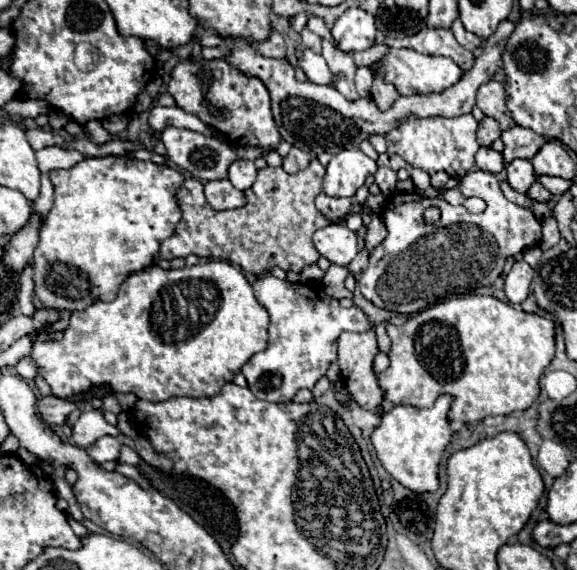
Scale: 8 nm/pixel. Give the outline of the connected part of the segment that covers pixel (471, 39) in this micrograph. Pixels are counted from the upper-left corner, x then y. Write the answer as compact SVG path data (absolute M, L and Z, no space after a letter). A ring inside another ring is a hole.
M456 20L456 22L452 24L452 32L454 32L454 36L456 36L458 44L460 44L460 46L464 46L466 50L470 50L470 52L472 52L474 48L482 46L482 38L478 38L476 34L472 34L472 32L464 30L464 26L462 26L462 22L460 22L460 20Z

